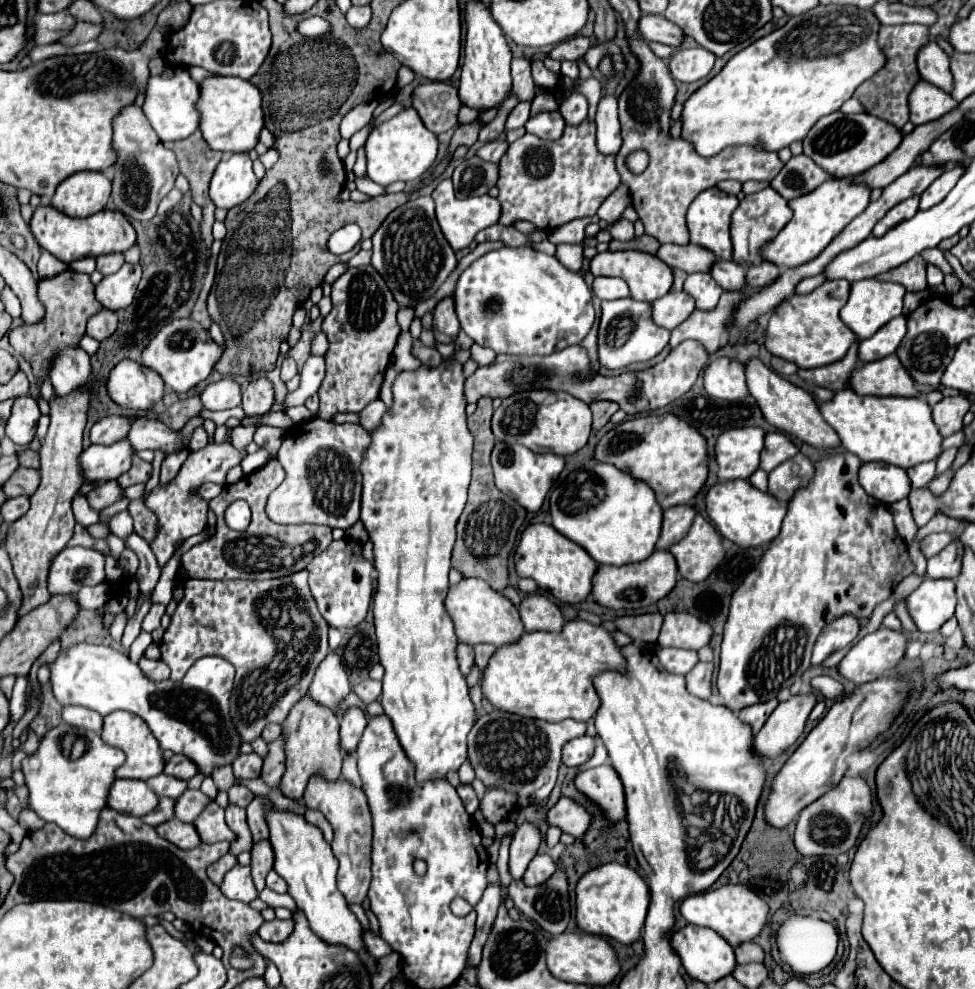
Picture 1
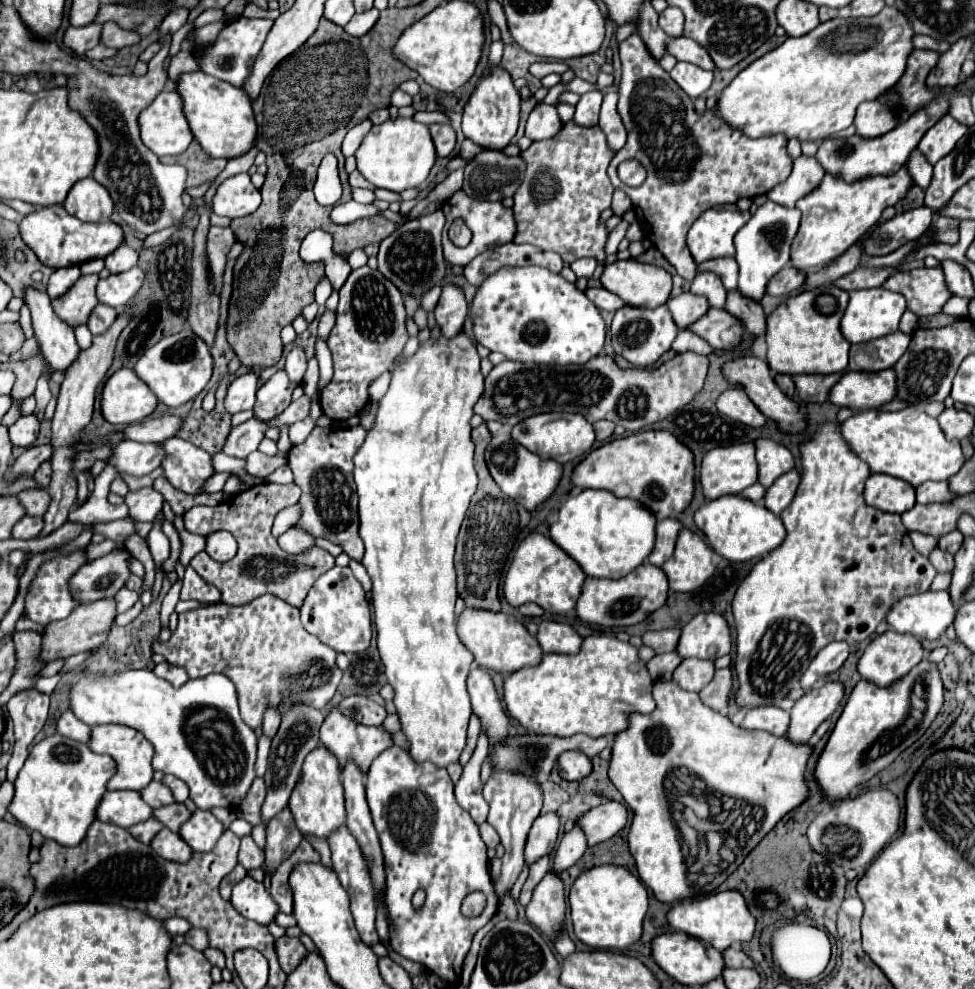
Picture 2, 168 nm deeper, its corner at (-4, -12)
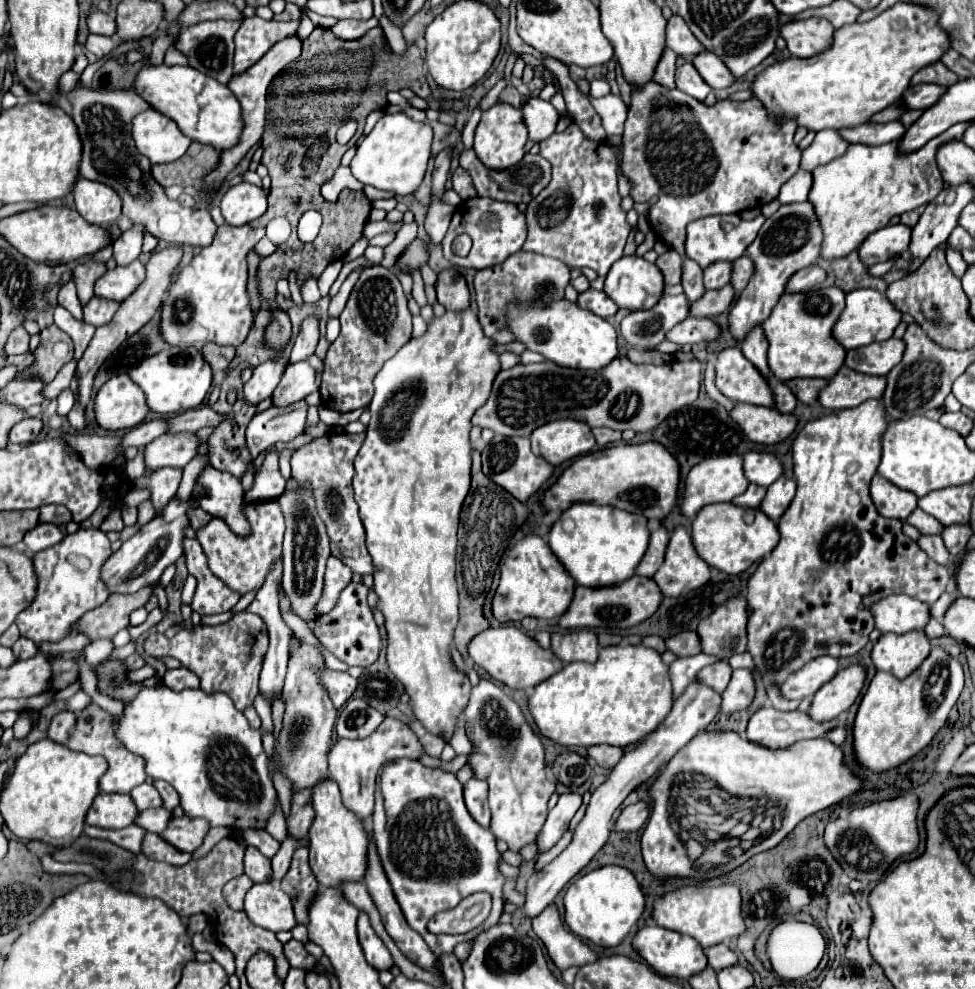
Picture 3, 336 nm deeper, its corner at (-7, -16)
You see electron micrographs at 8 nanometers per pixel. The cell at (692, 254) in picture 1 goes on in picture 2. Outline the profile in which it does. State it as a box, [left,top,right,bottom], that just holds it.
[697,260,737,290]

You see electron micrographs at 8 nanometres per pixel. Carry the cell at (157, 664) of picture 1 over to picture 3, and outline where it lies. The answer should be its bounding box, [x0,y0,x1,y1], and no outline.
[164,668,200,692]

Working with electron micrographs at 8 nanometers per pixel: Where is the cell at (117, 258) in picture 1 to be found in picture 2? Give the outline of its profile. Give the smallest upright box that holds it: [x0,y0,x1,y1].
[105,244,139,274]

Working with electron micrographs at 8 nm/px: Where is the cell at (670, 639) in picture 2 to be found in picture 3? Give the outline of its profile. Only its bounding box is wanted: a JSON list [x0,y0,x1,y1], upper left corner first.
[666,632,702,656]

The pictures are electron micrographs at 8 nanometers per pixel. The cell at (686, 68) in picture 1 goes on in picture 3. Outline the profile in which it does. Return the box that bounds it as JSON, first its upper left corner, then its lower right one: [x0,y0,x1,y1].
[676,62,712,100]

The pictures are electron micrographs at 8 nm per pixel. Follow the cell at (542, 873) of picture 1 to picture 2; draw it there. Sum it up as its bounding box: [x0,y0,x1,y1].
[527,872,565,940]

